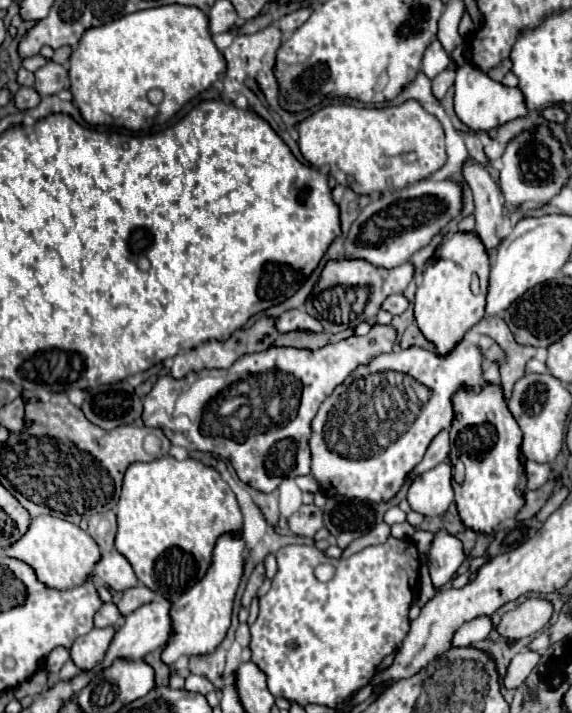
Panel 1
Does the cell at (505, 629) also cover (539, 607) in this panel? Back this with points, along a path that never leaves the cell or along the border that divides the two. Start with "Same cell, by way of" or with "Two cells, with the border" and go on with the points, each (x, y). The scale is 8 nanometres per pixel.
Same cell, by way of (520, 615)

